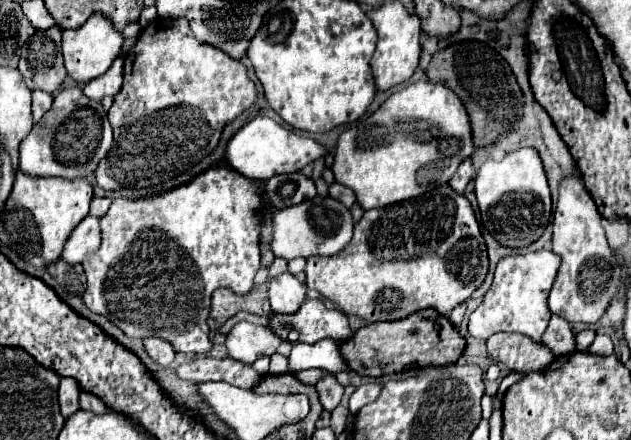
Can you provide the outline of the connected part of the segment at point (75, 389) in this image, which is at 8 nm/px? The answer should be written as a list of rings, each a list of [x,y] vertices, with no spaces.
[[[62,378],[60,388],[58,388],[58,402],[60,402],[60,412],[64,418],[68,418],[76,410],[80,410],[78,396],[80,396],[78,382],[74,378]]]

